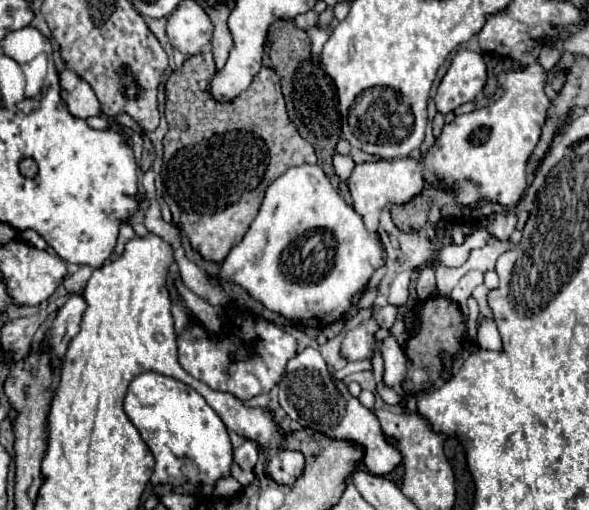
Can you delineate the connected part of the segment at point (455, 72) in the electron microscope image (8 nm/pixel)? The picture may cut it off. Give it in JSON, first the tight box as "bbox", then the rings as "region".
{"bbox":[434,48,486,114],"region":[[[464,48],[458,50],[434,98],[438,112],[448,114],[460,104],[474,100],[474,96],[484,88],[484,82],[486,62],[482,54]]]}

